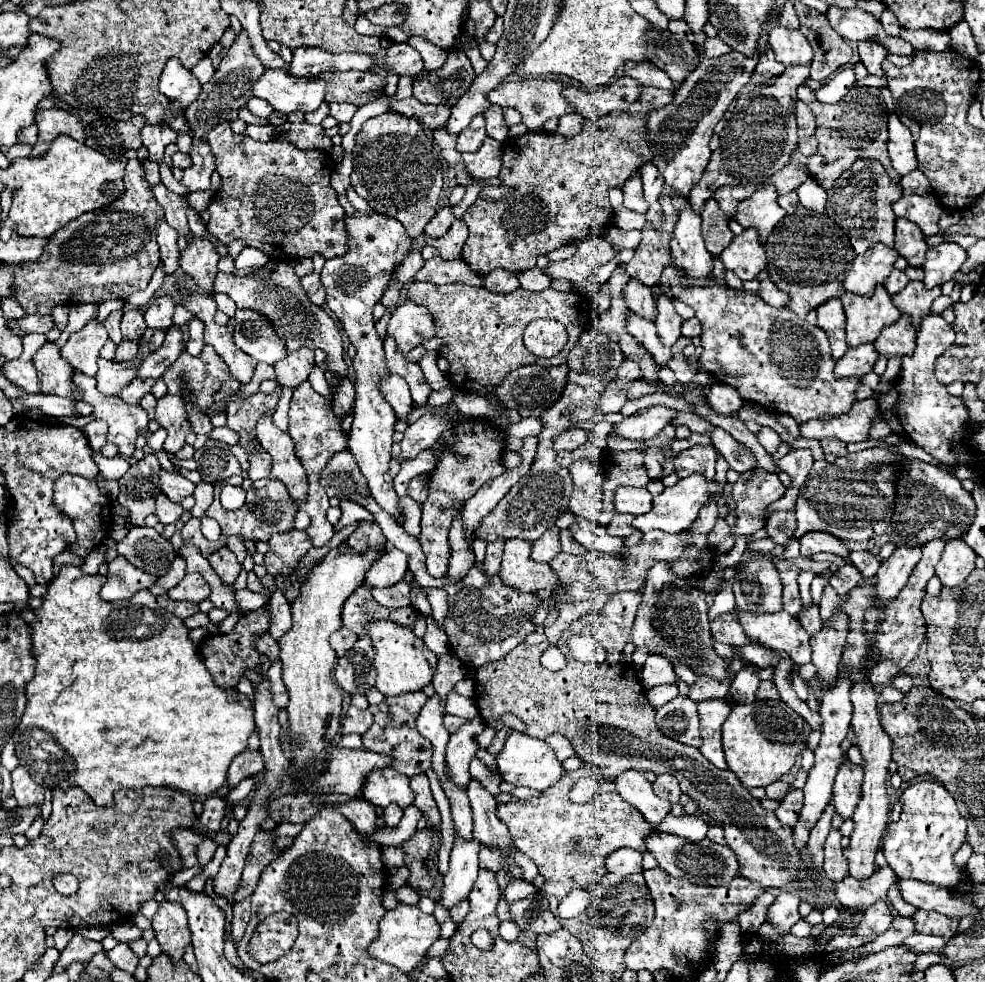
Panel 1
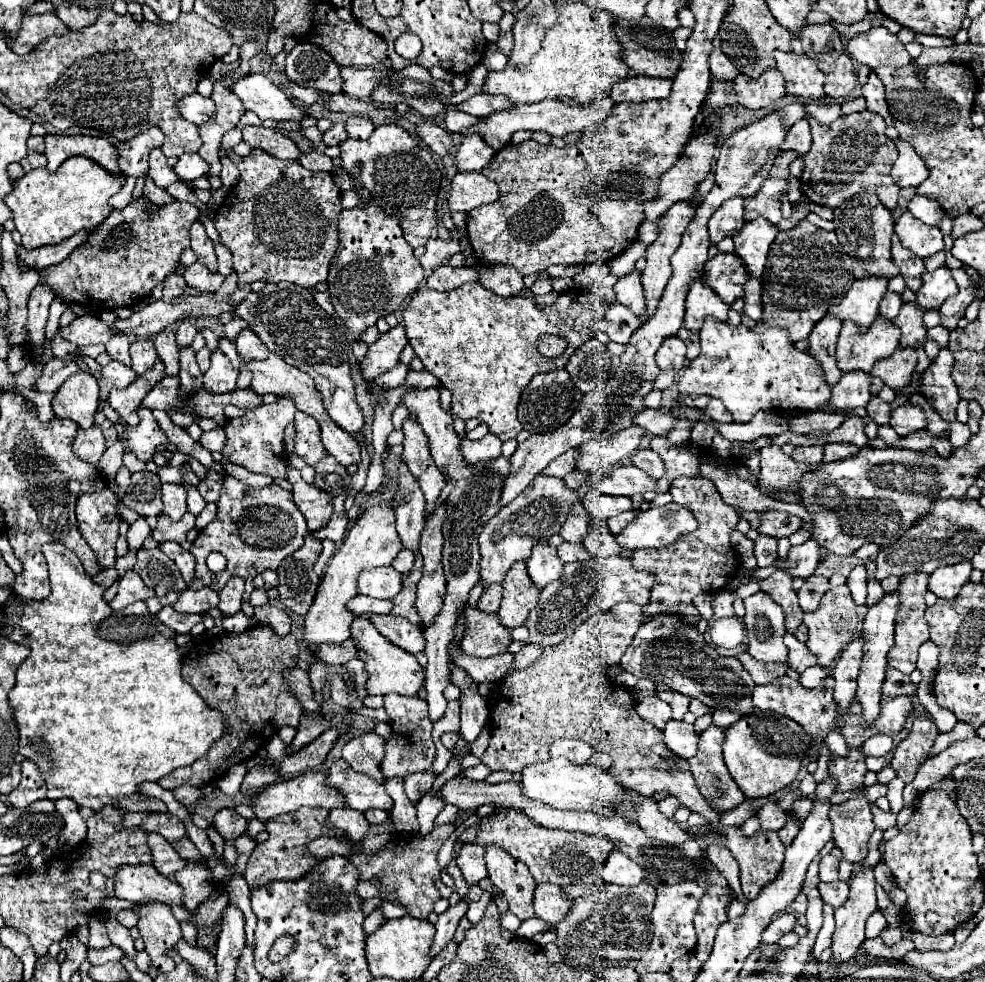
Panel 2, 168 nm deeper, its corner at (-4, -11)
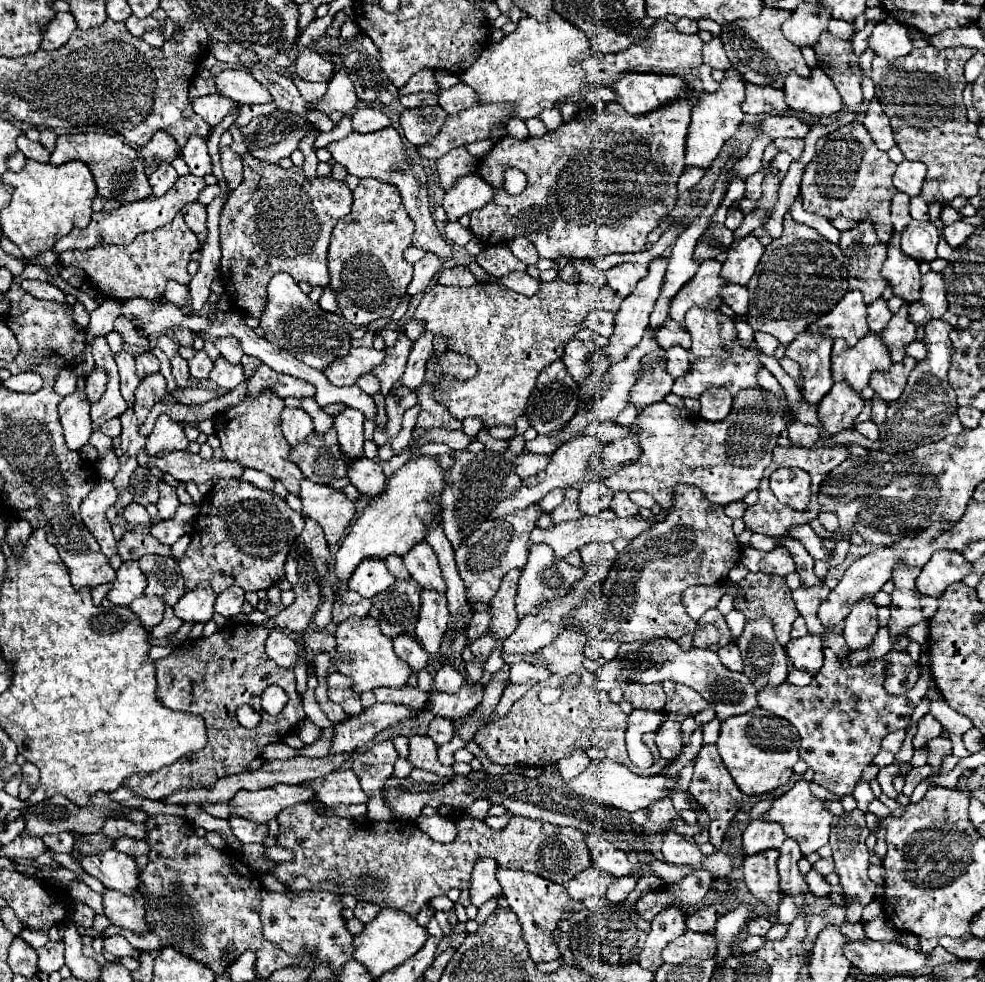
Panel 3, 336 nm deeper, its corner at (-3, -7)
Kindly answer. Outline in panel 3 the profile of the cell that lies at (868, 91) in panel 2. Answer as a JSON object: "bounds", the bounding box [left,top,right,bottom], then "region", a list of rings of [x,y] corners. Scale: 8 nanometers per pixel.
{"bounds":[863,99,895,151],"region":[[[873,99],[869,103],[863,125],[867,127],[869,135],[873,137],[873,141],[877,143],[877,147],[881,151],[889,151],[895,145],[893,131],[891,131],[891,125],[889,125],[889,117],[883,113],[883,107],[881,107],[881,103],[877,99]]]}

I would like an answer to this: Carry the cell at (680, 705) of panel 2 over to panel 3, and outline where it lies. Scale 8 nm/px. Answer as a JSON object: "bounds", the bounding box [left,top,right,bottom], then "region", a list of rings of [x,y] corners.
{"bounds":[663,681,709,721],"region":[[[663,681],[663,689],[667,695],[667,705],[665,705],[667,719],[679,721],[679,715],[689,717],[709,707],[709,703],[695,689],[687,685],[679,685],[675,681]]]}

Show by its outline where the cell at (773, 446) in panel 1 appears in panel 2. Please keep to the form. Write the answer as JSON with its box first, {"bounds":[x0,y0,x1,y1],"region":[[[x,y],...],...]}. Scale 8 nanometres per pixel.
{"bounds":[760,445,816,493],"region":[[[768,445],[760,449],[760,459],[762,459],[762,469],[760,469],[760,491],[766,493],[770,489],[774,491],[794,491],[800,493],[796,487],[798,479],[816,467],[806,467],[796,463],[792,457],[784,455],[778,445]]]}

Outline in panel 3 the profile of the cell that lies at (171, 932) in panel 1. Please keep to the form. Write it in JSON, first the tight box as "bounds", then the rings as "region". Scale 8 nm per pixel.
{"bounds":[103,889,147,933],"region":[[[105,889],[103,893],[103,911],[107,919],[117,925],[131,929],[135,933],[147,933],[145,927],[145,907],[141,903],[141,895],[123,895],[111,889]]]}

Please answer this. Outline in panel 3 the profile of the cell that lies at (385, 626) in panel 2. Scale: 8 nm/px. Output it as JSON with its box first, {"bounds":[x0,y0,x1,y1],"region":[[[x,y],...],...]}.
{"bounds":[393,635,429,673],"region":[[[401,635],[401,639],[393,639],[393,643],[395,643],[395,653],[411,667],[413,673],[419,673],[421,669],[427,667],[429,653],[411,635]]]}

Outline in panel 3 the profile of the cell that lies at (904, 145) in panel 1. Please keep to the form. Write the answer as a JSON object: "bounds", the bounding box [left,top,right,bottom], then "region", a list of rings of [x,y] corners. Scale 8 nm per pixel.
{"bounds":[893,161,927,197],"region":[[[911,161],[899,163],[897,171],[893,175],[895,189],[901,193],[907,193],[909,197],[917,197],[921,193],[925,171],[927,171],[927,167],[923,163],[911,163]]]}

